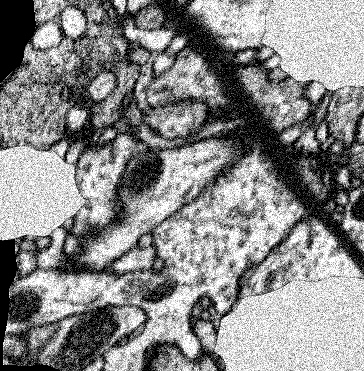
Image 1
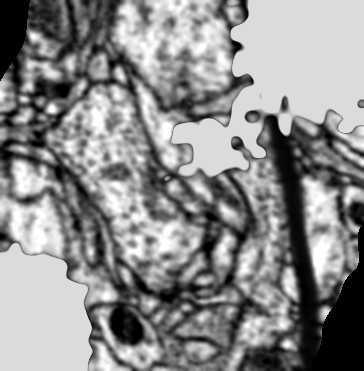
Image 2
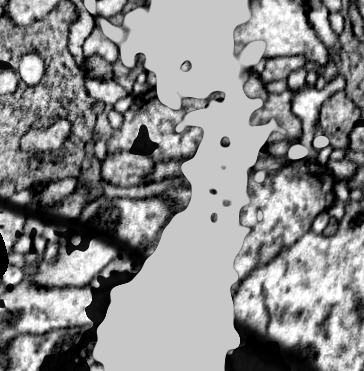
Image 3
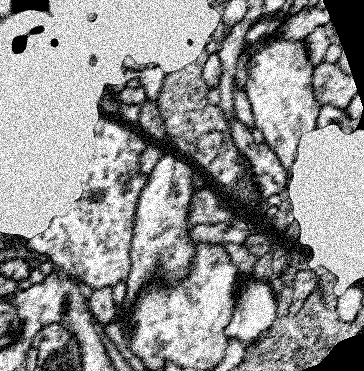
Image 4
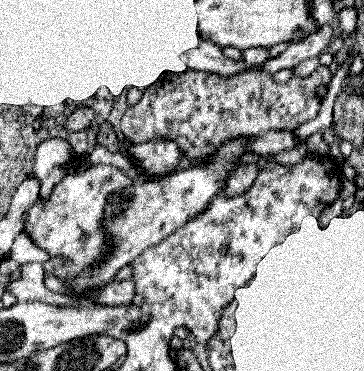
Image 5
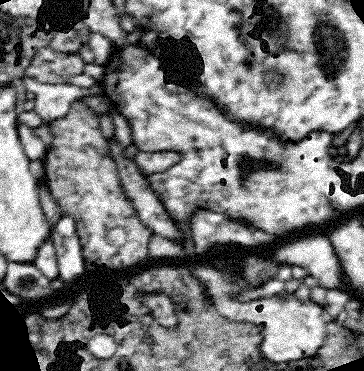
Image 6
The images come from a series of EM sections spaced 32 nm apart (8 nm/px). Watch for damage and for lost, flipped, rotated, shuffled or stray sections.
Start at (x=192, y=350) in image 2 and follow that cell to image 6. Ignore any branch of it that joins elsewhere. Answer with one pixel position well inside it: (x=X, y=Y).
(x=68, y=40)

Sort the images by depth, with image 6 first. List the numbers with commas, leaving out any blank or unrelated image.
6, 3, 1, 5, 4, 2

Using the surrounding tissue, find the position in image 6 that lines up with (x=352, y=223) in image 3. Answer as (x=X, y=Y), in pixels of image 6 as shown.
(x=152, y=21)

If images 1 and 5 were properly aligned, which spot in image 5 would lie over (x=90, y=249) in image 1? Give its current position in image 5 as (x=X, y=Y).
(x=67, y=283)

